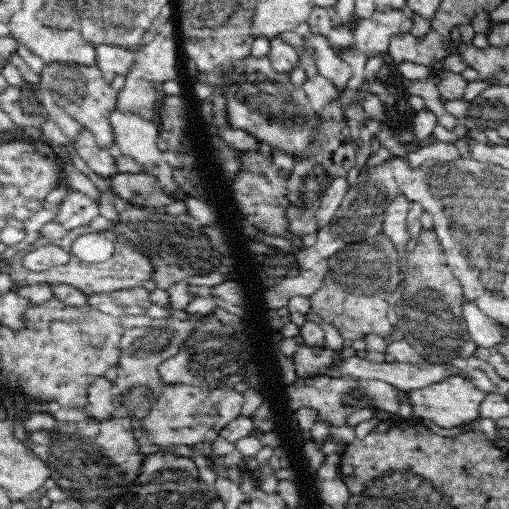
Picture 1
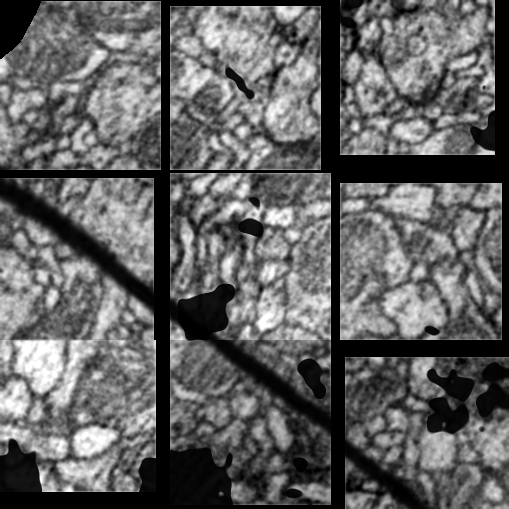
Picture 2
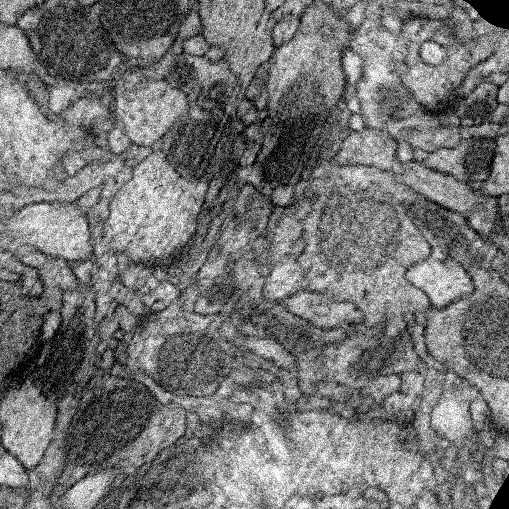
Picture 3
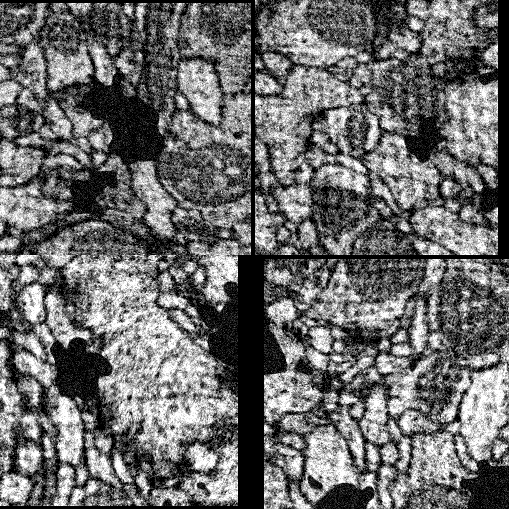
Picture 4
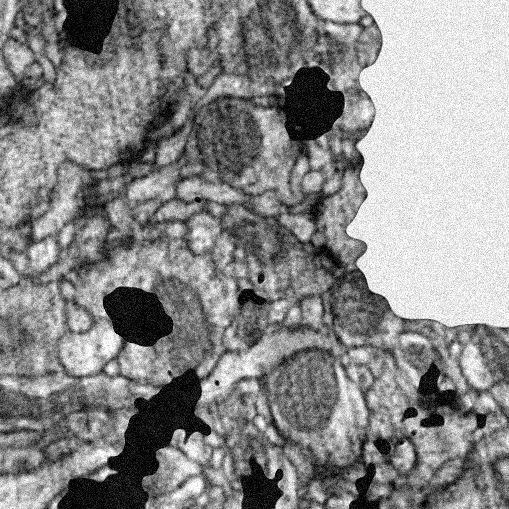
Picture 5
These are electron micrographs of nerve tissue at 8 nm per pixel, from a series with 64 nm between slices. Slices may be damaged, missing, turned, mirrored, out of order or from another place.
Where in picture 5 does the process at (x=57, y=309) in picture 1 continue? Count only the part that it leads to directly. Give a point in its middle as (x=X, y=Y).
(x=440, y=432)

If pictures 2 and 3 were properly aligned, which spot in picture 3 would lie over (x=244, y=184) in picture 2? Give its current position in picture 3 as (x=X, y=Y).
(x=255, y=169)

